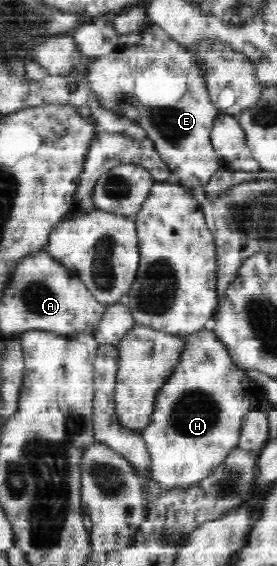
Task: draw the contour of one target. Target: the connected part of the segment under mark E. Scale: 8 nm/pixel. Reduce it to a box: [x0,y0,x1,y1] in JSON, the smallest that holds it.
[31,20,221,190]

